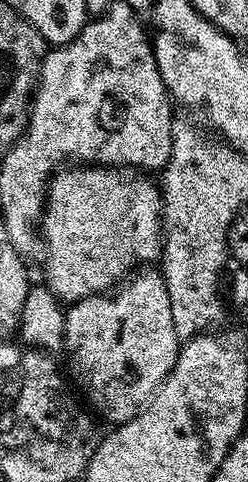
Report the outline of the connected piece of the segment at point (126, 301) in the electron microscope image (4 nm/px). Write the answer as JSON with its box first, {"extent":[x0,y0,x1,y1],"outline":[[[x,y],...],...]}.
{"extent":[63,266,182,425],"outline":[[[155,266],[133,270],[130,278],[121,282],[111,293],[86,297],[81,302],[71,304],[64,312],[63,350],[72,351],[67,370],[70,375],[72,370],[77,385],[84,390],[83,398],[86,403],[88,398],[89,403],[87,406],[101,420],[104,418],[108,425],[130,421],[139,411],[144,410],[180,356],[182,341],[176,336],[174,317],[170,314],[170,293],[166,293],[163,274],[152,267]]]}

